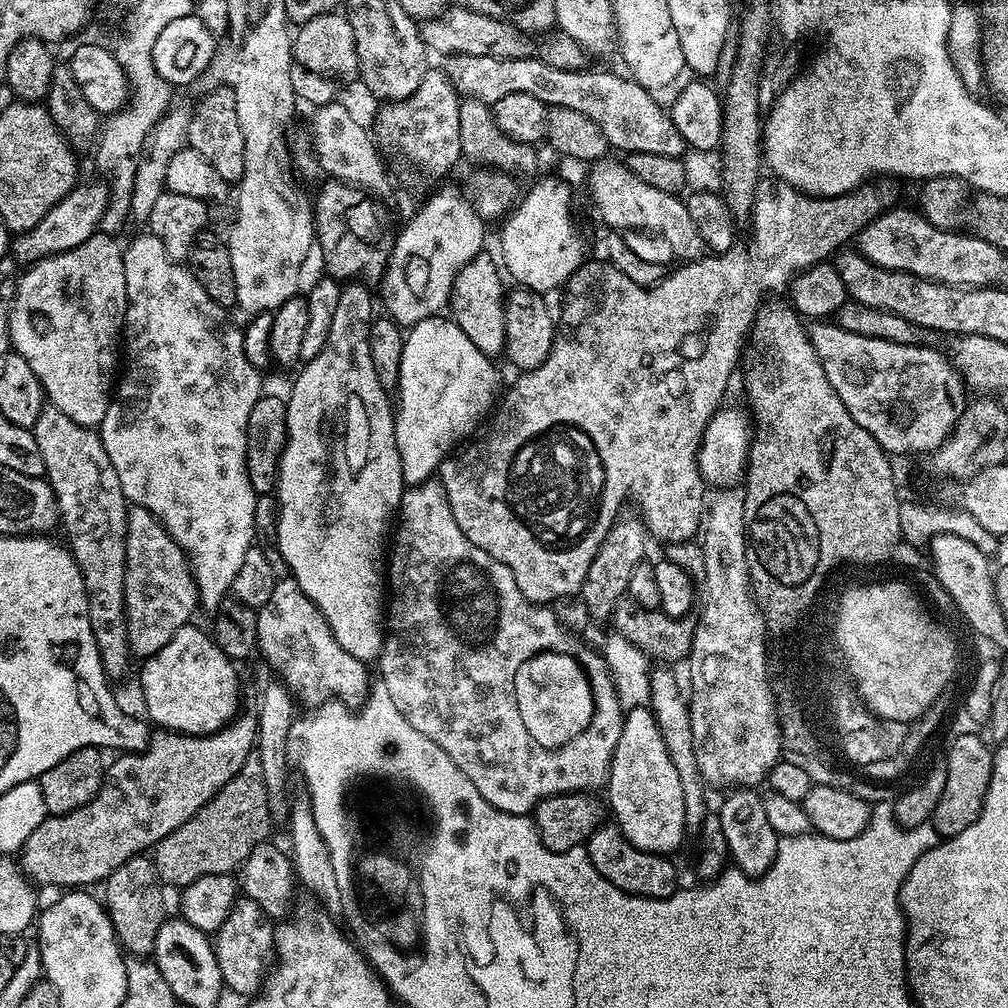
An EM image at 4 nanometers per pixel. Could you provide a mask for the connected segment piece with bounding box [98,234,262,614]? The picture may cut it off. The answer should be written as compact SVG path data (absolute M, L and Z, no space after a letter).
M143 235L134 237L124 248L128 305L122 352L126 359L98 431L114 470L118 470L124 497L157 516L160 525L188 555L200 595L199 607L212 614L229 599L246 550L254 547L257 539L254 506L258 494L252 489L248 473L246 434L250 410L262 395L262 372L246 358L241 325L224 321L225 305L214 303L191 267L183 268L159 238Z

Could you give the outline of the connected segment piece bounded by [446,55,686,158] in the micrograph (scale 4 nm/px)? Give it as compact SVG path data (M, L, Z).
M535 55L506 58L505 56L454 56L447 61L446 71L452 85L455 86L461 97L481 100L483 104L491 105L498 102L498 98L506 98L506 94L534 94L549 109L566 107L584 114L591 121L598 124L613 149L629 154L641 152L642 154L683 157L686 145L682 134L674 126L671 115L660 109L657 98L651 91L627 75L615 76L612 72L588 72L584 68L578 70L558 70L558 66L550 66L546 61Z

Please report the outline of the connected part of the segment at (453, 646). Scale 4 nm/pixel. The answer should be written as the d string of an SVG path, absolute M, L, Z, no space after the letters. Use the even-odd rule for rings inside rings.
M433 478L411 485L400 500L398 523L394 528L390 555L386 560L386 588L390 599L386 604L386 635L378 661L379 679L390 694L390 702L398 706L402 718L406 718L406 722L410 722L410 726L414 726L418 734L426 734L430 742L438 742L438 746L442 746L454 766L458 766L458 770L462 770L462 774L466 774L466 778L474 782L474 790L478 790L478 794L486 798L488 807L515 816L528 816L540 801L551 796L567 792L592 794L597 791L595 788L603 789L607 785L608 771L614 758L614 746L618 746L618 734L622 734L624 725L624 712L616 696L612 676L608 673L608 663L599 651L588 652L584 656L583 668L568 653L568 647L572 644L568 637L570 632L555 611L542 604L531 604L522 594L522 590L518 590L514 574L510 574L510 570L502 566L502 562L498 562L498 558L490 558L486 550L478 550L478 546L474 546L474 542L470 542L470 538L466 538L466 534L458 530L458 522L454 522L454 510L450 510L439 479Z

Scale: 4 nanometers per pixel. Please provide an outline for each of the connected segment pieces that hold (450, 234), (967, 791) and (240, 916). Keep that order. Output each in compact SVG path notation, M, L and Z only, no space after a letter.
M448 188L421 203L414 215L403 225L404 229L395 233L392 253L388 259L388 269L384 271L384 304L388 307L387 315L401 326L411 326L431 316L439 316L449 307L452 298L454 278L475 256L481 255L484 248L484 228L486 222L476 213L471 199L463 191Z
M964 732L948 748L946 786L942 790L942 798L938 798L938 806L934 806L930 821L936 828L937 837L947 838L962 834L962 830L966 830L966 826L975 822L982 810L992 777L994 752L989 741L983 735L980 736Z
M247 898L237 899L226 922L214 933L214 947L218 958L218 970L222 970L225 989L229 993L252 998L263 988L270 961L274 956L274 924L258 906Z

